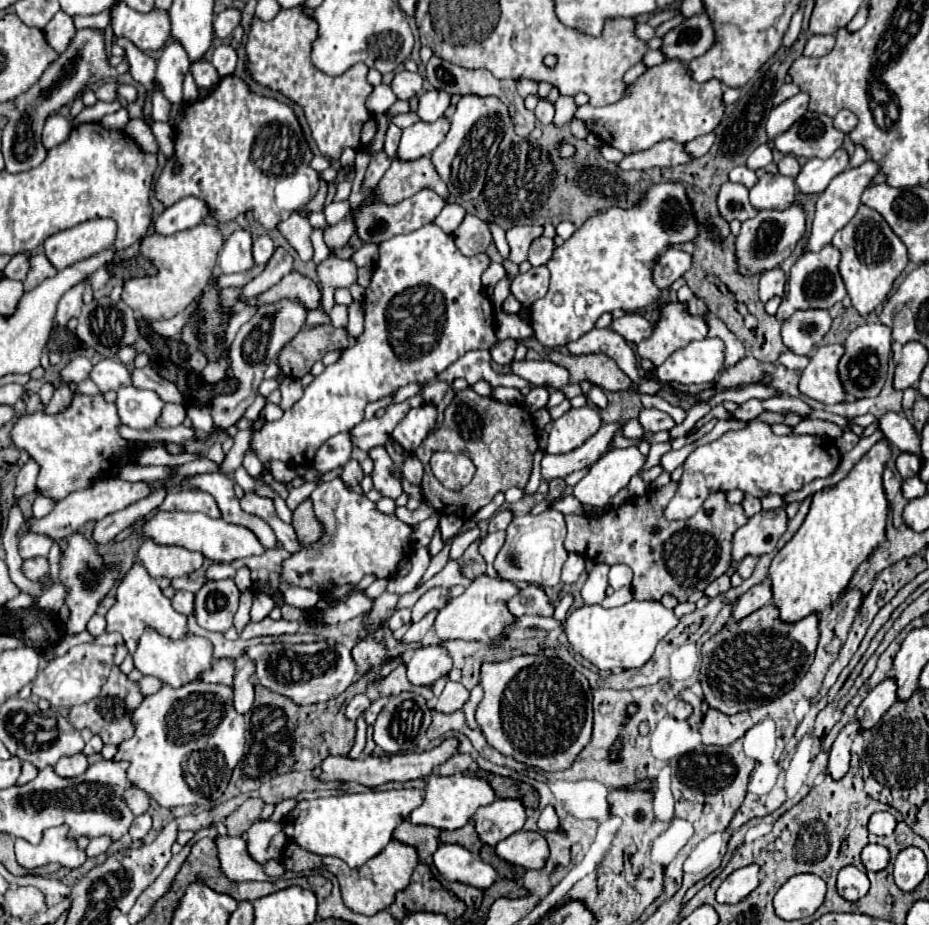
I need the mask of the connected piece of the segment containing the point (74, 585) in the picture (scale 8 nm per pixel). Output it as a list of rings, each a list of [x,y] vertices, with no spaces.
[[[71,533],[67,537],[67,547],[61,551],[61,559],[59,559],[59,577],[53,581],[51,575],[43,575],[43,579],[39,579],[39,585],[43,589],[47,589],[49,585],[65,585],[67,589],[67,597],[65,603],[71,609],[71,617],[67,621],[67,629],[69,633],[81,633],[85,631],[87,621],[95,615],[95,611],[101,607],[101,601],[109,595],[109,591],[117,585],[119,581],[119,571],[117,569],[109,569],[103,561],[103,557],[97,551],[97,543],[93,543],[91,539],[87,539],[81,533]]]

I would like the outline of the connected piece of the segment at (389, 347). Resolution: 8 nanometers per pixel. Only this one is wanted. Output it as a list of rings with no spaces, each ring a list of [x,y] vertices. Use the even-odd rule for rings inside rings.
[[[427,223],[421,229],[397,235],[379,245],[379,259],[373,269],[371,283],[365,291],[365,331],[355,341],[353,347],[343,351],[343,357],[325,367],[321,375],[305,387],[303,397],[283,413],[279,421],[265,423],[255,431],[251,439],[251,449],[263,463],[263,473],[269,471],[273,459],[281,459],[291,467],[309,467],[317,449],[333,435],[347,433],[351,427],[363,421],[363,409],[367,403],[379,401],[407,383],[429,383],[461,355],[473,349],[491,349],[497,343],[493,335],[495,315],[493,305],[487,295],[483,295],[481,275],[489,267],[491,259],[487,253],[465,257],[451,235],[443,233],[435,223]]]

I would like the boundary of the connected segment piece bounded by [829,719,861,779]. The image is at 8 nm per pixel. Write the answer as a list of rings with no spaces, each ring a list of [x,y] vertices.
[[[851,721],[847,723],[841,733],[837,735],[831,753],[829,753],[829,775],[833,779],[841,779],[847,771],[849,771],[849,761],[851,761],[851,743],[857,737],[857,733],[861,731],[859,721]]]

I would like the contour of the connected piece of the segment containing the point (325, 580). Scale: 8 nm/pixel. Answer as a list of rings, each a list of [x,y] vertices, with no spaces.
[[[339,477],[319,483],[311,493],[311,501],[315,517],[323,527],[323,535],[319,541],[303,545],[281,563],[279,577],[285,585],[325,591],[335,585],[359,583],[365,575],[391,579],[397,575],[399,561],[409,559],[413,553],[413,545],[409,545],[413,527],[399,521],[395,515],[381,513],[365,493],[349,489]]]

